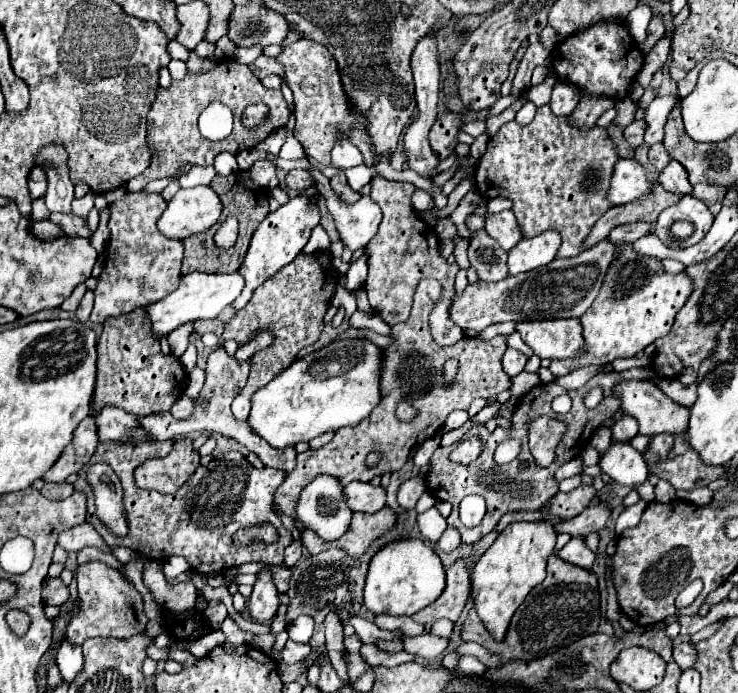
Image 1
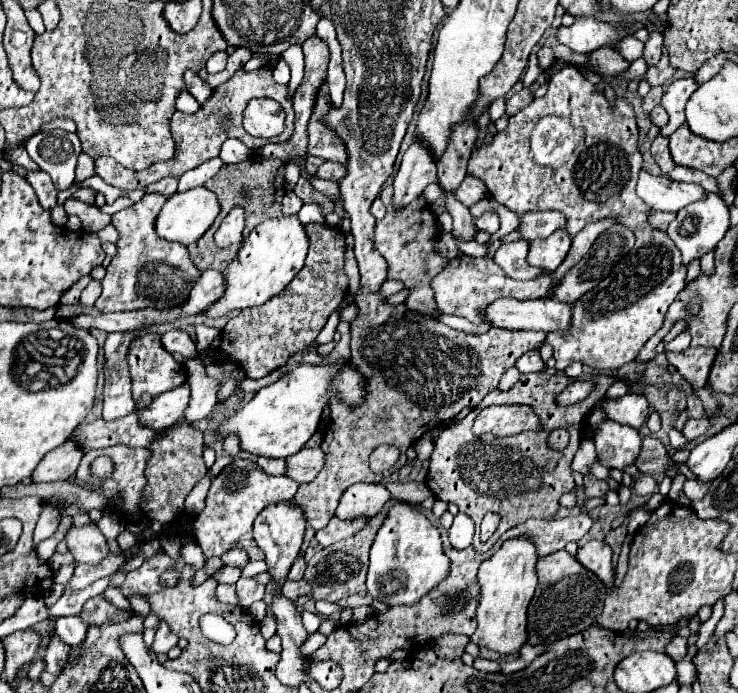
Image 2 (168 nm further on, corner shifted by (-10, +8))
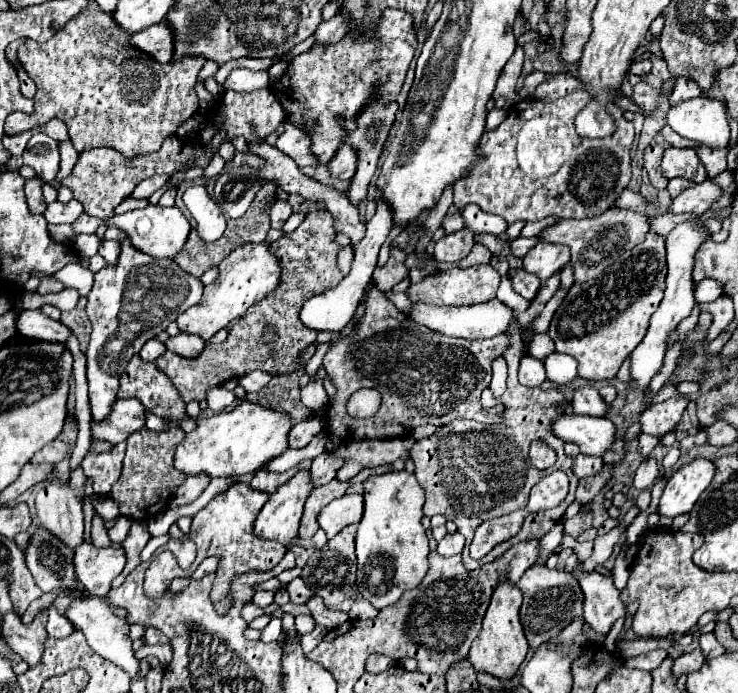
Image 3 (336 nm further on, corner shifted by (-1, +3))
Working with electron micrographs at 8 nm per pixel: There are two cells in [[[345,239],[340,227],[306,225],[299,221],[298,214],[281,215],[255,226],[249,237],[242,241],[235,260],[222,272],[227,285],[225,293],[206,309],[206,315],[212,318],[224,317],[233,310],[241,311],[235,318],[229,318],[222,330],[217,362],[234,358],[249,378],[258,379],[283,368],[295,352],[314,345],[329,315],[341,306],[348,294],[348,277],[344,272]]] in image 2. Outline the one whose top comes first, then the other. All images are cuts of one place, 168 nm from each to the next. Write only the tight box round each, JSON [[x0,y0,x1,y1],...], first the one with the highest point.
[[206,214,310,318],[217,223,348,378]]

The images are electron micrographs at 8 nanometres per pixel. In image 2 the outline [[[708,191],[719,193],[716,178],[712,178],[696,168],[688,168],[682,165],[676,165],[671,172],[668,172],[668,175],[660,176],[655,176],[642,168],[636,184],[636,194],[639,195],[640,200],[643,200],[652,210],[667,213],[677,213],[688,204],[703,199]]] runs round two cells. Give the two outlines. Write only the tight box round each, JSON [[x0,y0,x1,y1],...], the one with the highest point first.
[[668,165,719,193],[636,168,708,213]]

